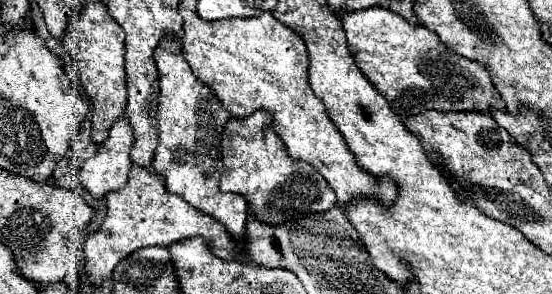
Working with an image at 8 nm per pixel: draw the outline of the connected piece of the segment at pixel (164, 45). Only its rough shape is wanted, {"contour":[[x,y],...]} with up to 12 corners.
{"contour":[[168,33],[154,53],[166,189],[244,237],[248,203],[218,189],[230,113]]}

